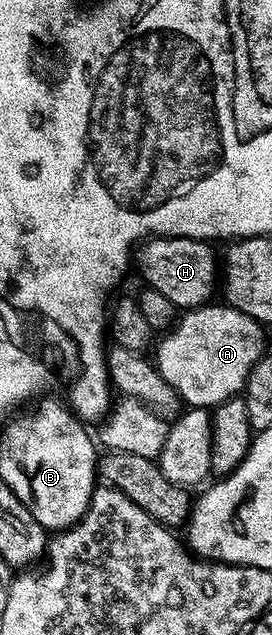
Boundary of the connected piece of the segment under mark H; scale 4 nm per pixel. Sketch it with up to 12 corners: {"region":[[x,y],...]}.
{"region":[[152,236],[134,250],[146,284],[176,310],[216,296],[206,240]]}

